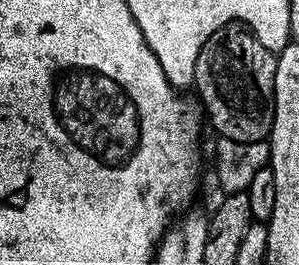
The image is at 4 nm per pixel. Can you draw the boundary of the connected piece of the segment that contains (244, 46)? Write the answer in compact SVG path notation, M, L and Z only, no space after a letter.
M237 23L223 26L203 43L199 59L195 59L193 85L201 96L200 108L208 124L209 121L213 124L218 138L226 137L239 143L255 143L268 138L273 129L276 66L276 56L267 51L248 28Z

